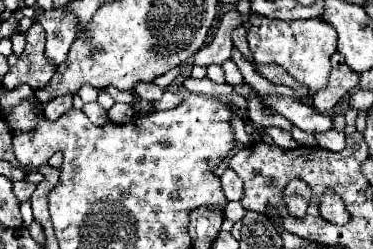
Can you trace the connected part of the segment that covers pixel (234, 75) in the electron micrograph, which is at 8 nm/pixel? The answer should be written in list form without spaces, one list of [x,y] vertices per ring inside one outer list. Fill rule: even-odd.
[[[227,59],[227,61],[223,63],[223,71],[225,71],[225,79],[227,79],[229,85],[239,85],[239,87],[243,87],[245,79],[243,79],[239,67],[233,63],[233,59]]]

